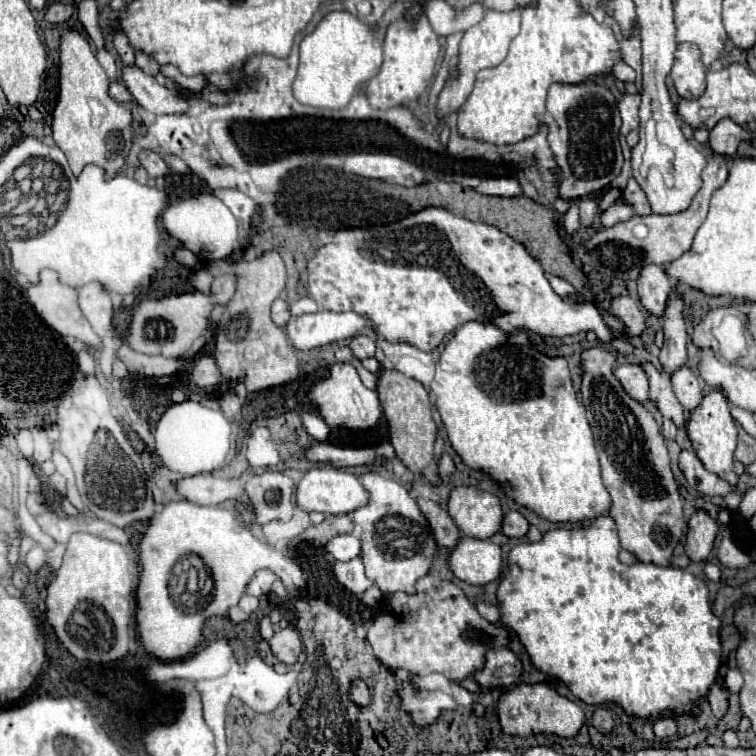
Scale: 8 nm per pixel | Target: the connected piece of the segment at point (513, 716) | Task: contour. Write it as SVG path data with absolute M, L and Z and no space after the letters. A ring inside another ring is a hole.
M545 683L537 685L515 685L505 691L499 699L499 719L501 727L509 735L529 737L537 733L555 733L559 737L575 737L585 723L585 713L567 697L561 697L557 691Z

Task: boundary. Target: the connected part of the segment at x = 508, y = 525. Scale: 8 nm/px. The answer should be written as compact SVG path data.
M517 511L505 513L503 525L501 525L501 533L503 533L503 535L519 539L519 537L525 537L527 529L529 529L529 523L527 523L527 519L525 519L521 513L517 513Z

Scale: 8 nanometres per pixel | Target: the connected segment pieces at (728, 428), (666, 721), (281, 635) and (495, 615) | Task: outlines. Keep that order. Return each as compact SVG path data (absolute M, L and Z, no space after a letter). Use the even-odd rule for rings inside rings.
M711 391L709 395L703 397L699 409L691 411L691 417L687 421L687 433L689 433L689 439L693 441L693 449L695 449L697 457L703 461L703 465L711 473L717 473L719 477L723 477L723 481L737 485L739 475L733 469L733 453L737 447L737 429L735 429L733 417L729 413L729 403L721 391Z
M661 717L655 721L653 731L659 739L667 739L667 737L673 737L677 733L677 723L673 717Z
M287 627L287 629L281 629L277 631L271 641L271 651L273 655L285 663L285 665L293 665L297 661L297 655L301 653L301 635L295 627Z
M479 603L477 605L479 613L489 621L489 623L497 623L499 621L499 609L495 605L487 605L487 603Z

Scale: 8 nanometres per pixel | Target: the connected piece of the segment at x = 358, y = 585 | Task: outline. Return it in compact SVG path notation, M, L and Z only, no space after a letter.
M355 557L355 559L347 561L347 563L337 561L337 563L333 565L333 571L335 571L337 581L339 581L345 589L349 589L351 593L355 593L355 595L361 595L363 591L367 591L367 589L373 585L373 581L369 581L369 579L365 577L361 557Z

